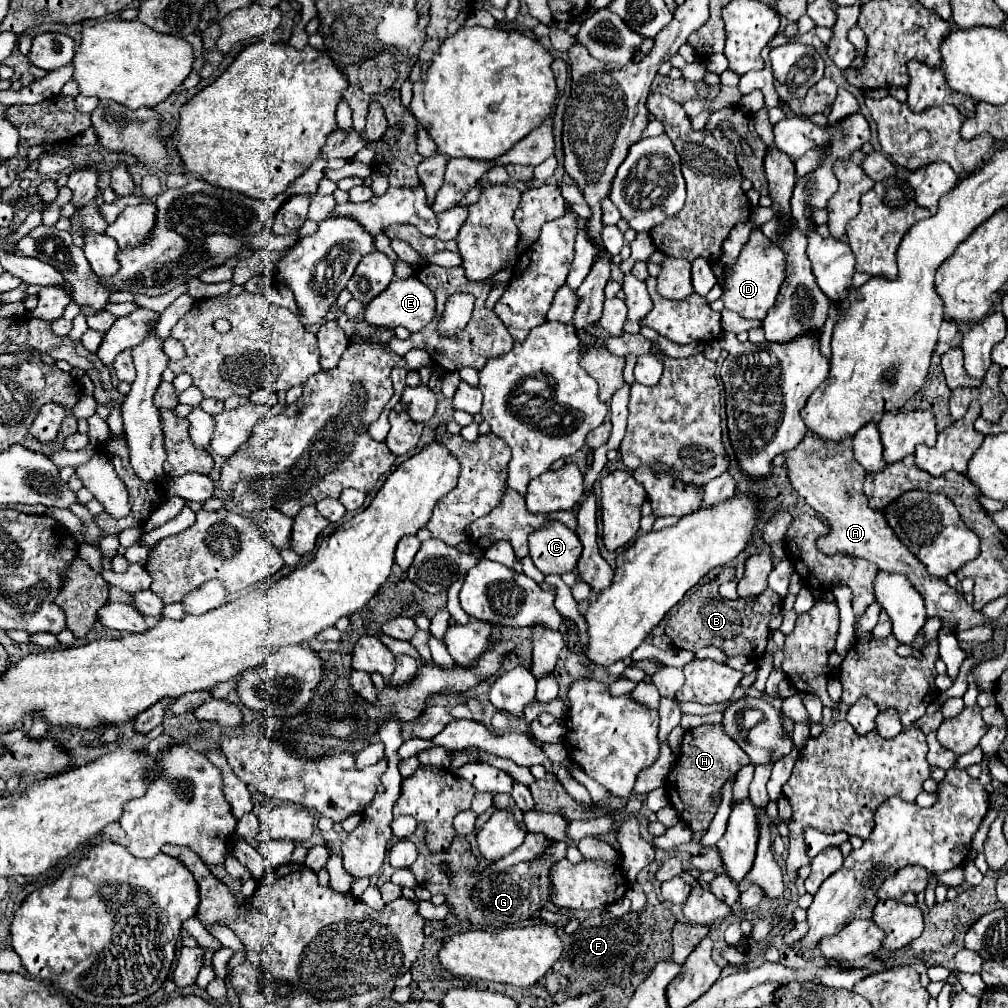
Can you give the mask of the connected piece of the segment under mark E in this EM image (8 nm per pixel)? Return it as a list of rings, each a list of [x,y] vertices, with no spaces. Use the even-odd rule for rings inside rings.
[[[417,276],[409,278],[395,278],[389,288],[385,288],[375,300],[369,302],[365,308],[365,320],[373,326],[385,326],[385,328],[397,328],[403,326],[409,332],[423,330],[431,320],[435,318],[435,296],[433,292],[419,282]]]

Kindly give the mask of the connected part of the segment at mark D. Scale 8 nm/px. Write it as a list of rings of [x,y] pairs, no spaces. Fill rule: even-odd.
[[[757,228],[751,232],[749,242],[743,246],[737,264],[731,266],[731,272],[723,284],[723,304],[727,310],[737,312],[747,320],[763,320],[767,310],[775,304],[779,288],[785,280],[785,254],[781,248],[775,248],[767,236]]]

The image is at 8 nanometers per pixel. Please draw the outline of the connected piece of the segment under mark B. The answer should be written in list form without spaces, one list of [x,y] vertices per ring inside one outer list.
[[[721,568],[709,572],[699,584],[695,584],[683,598],[679,610],[667,620],[665,634],[671,638],[673,646],[683,650],[699,650],[705,646],[717,646],[727,656],[745,656],[757,660],[763,656],[769,640],[769,620],[775,618],[783,608],[783,598],[769,588],[755,600],[725,600],[719,594],[719,586],[729,576]]]

